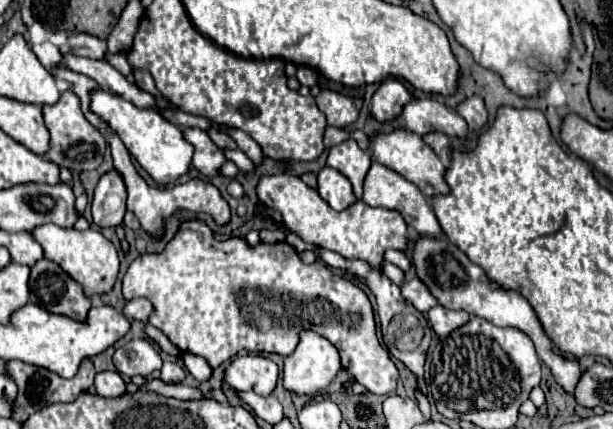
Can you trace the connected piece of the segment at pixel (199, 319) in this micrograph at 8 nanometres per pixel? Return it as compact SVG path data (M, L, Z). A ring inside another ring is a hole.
M204 219L182 221L176 235L166 243L162 251L142 253L130 263L122 281L122 293L124 293L124 301L132 301L136 297L146 297L148 301L152 301L154 313L150 317L150 323L158 327L164 335L168 335L168 339L180 351L204 357L210 367L218 367L220 363L232 359L242 349L278 353L286 357L294 353L300 331L314 329L318 335L326 337L340 351L342 367L346 369L346 373L356 383L364 385L370 393L386 395L396 389L400 379L396 365L392 363L390 355L386 353L386 349L380 345L376 337L374 313L366 293L352 281L334 275L322 261L314 261L312 265L302 263L296 249L286 241L274 243L274 245L258 243L254 247L250 247L242 237L230 237L226 241L218 241L214 239L214 233ZM248 289L256 291L254 303L248 303Z

